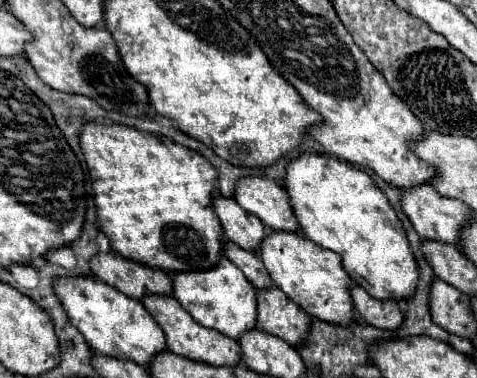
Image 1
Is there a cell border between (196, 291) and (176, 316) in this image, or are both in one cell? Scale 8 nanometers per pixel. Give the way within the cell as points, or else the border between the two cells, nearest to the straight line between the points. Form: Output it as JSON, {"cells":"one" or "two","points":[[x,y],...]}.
{"cells":"two","points":[[174,297],[193,317],[195,322],[202,324],[205,328],[212,328],[217,330],[217,332],[222,332],[225,336],[238,341]]}

